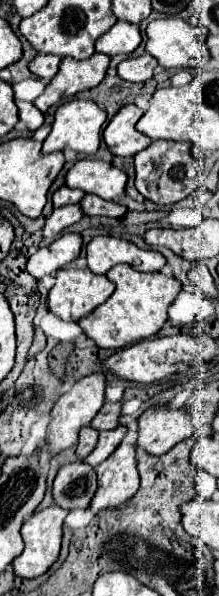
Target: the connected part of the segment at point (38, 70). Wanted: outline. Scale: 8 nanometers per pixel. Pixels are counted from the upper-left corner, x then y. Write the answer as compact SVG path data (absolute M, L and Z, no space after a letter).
M37 54L31 62L29 62L29 70L41 78L41 80L51 80L57 70L59 70L59 64L61 64L61 58L57 56L51 56L51 54Z

